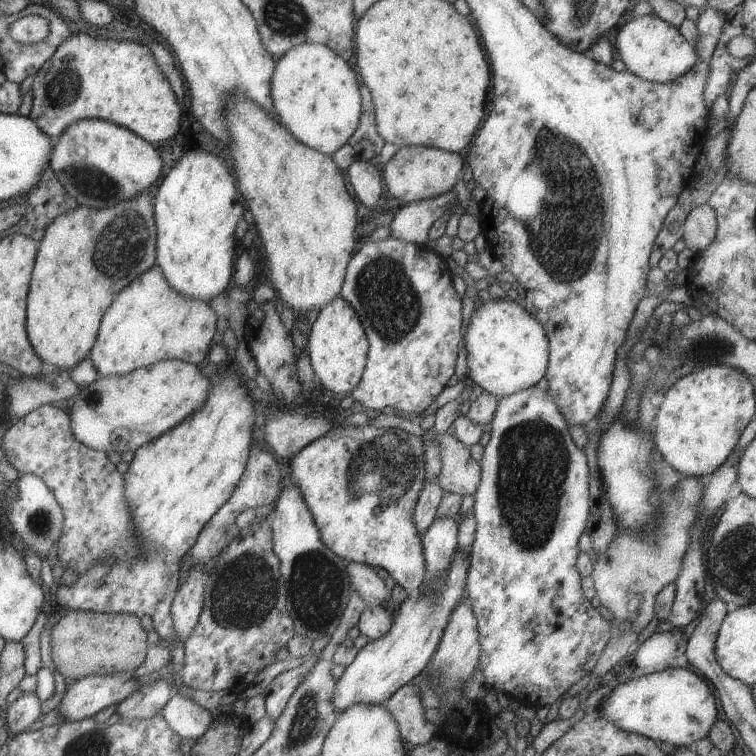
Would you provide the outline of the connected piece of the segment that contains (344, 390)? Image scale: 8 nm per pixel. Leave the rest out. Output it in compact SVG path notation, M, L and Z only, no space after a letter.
M338 295L325 304L309 332L307 349L318 385L338 394L350 394L362 380L369 351L368 337L356 310Z

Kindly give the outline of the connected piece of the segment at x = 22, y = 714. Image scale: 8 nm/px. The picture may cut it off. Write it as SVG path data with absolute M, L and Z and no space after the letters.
M24 692L22 697L14 703L10 703L6 710L8 720L6 725L10 734L19 735L28 731L28 728L34 727L34 722L41 718L41 703L35 692Z

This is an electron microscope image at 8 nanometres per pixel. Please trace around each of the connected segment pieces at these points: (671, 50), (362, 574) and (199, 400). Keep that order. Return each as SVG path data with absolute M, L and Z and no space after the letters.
M656 14L629 18L621 26L616 40L616 48L627 70L647 81L672 82L700 60L693 44L682 36L679 28Z
M350 562L347 566L353 587L368 606L386 605L391 598L385 580L371 565Z
M178 359L155 362L147 367L140 367L128 374L100 377L85 386L77 394L76 402L68 411L71 429L78 442L85 444L95 451L119 452L136 450L140 446L150 443L174 428L184 418L203 407L208 398L208 388L211 382L208 375L201 374L194 363L187 363Z

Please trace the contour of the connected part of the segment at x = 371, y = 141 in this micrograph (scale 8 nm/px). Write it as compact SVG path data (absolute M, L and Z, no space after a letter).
M360 82L360 84L362 95L360 124L347 143L356 151L358 158L367 160L382 170L381 150L386 142L377 131L371 90L364 83Z

